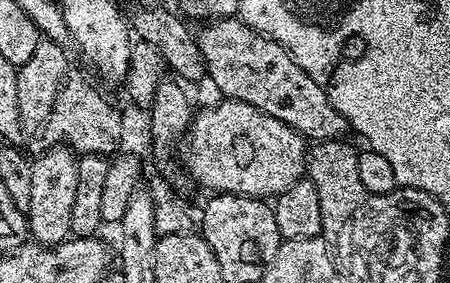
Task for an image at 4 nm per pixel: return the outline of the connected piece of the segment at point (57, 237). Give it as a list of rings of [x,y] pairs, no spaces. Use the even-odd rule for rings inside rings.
[[[61,146],[39,153],[30,170],[30,210],[26,214],[28,235],[37,244],[60,244],[72,236],[70,217],[74,211],[74,193],[78,187],[78,156],[71,148]]]

